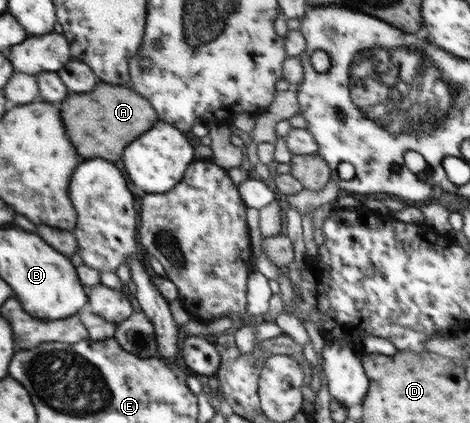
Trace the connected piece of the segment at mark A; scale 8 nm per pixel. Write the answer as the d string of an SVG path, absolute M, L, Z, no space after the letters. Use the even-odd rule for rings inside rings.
M97 84L97 88L87 94L70 92L63 102L63 122L67 124L67 132L71 132L71 142L79 148L79 154L85 158L121 160L123 148L133 142L131 138L141 136L160 120L157 110L145 98L131 86L123 88L111 84Z

